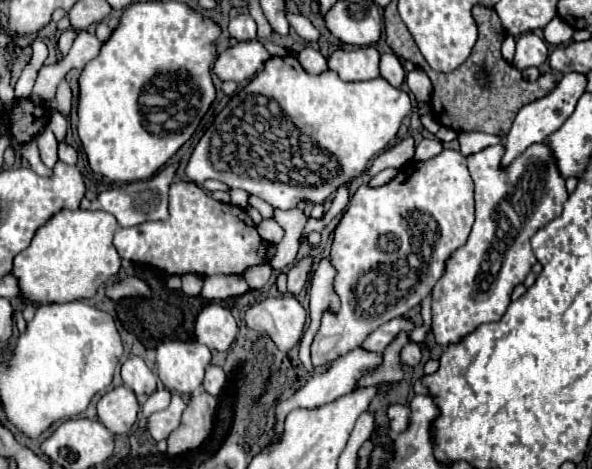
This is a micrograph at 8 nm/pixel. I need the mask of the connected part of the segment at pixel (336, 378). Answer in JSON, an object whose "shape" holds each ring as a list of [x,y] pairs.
{"shape":[[[351,350],[349,354],[337,358],[329,370],[325,370],[325,374],[315,374],[313,378],[309,378],[309,382],[297,390],[291,398],[283,400],[277,404],[277,410],[275,410],[275,428],[273,428],[273,442],[277,442],[283,434],[283,422],[285,422],[285,416],[291,412],[291,410],[297,410],[297,408],[307,408],[307,410],[315,410],[319,406],[325,406],[329,402],[335,402],[337,398],[345,396],[351,392],[353,388],[353,382],[357,382],[357,378],[361,378],[361,374],[365,374],[365,370],[373,370],[373,366],[377,366],[377,358],[381,358],[379,354],[369,354],[367,350]]]}

